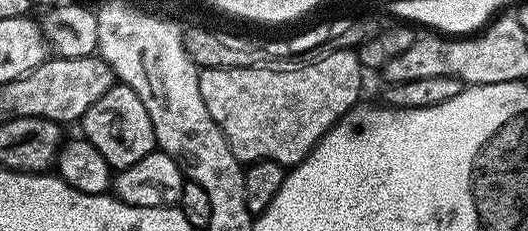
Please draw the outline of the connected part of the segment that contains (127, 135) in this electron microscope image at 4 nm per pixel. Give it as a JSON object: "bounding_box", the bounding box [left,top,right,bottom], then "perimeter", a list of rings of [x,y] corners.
{"bounding_box":[81,84,156,171],"perimeter":[[[114,84],[112,89],[103,95],[93,107],[89,107],[89,111],[85,111],[85,115],[81,118],[82,125],[82,136],[89,143],[93,143],[97,151],[101,151],[105,163],[109,163],[112,170],[118,171],[133,167],[141,163],[145,155],[156,152],[153,119],[149,119],[149,111],[145,111],[145,103],[141,103],[137,91],[133,91],[133,87],[128,85]]]}

